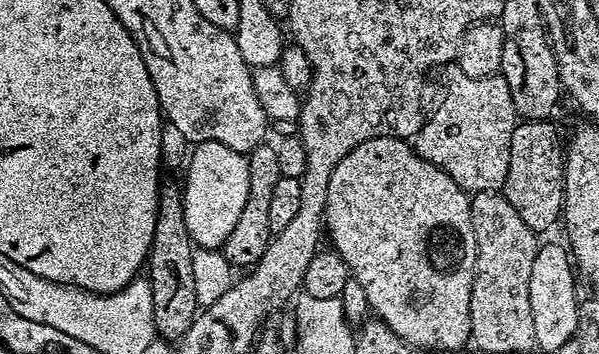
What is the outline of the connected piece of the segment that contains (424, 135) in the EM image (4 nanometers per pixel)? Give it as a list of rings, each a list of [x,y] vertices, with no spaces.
[[[459,63],[443,66],[442,73],[448,84],[444,89],[444,109],[438,110],[433,117],[431,114],[417,131],[414,138],[416,153],[422,159],[434,163],[434,167],[446,171],[446,175],[450,175],[450,179],[454,179],[454,183],[458,183],[458,187],[462,187],[469,195],[499,190],[510,167],[510,135],[514,135],[514,127],[518,123],[510,87],[503,75],[470,79]]]

